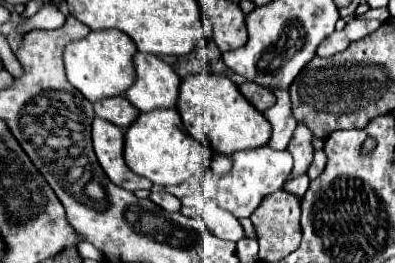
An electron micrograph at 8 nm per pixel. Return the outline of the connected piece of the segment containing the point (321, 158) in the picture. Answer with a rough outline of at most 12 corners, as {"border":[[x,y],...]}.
{"border":[[322,149],[314,151],[308,177],[316,179],[326,167],[326,155]]}

